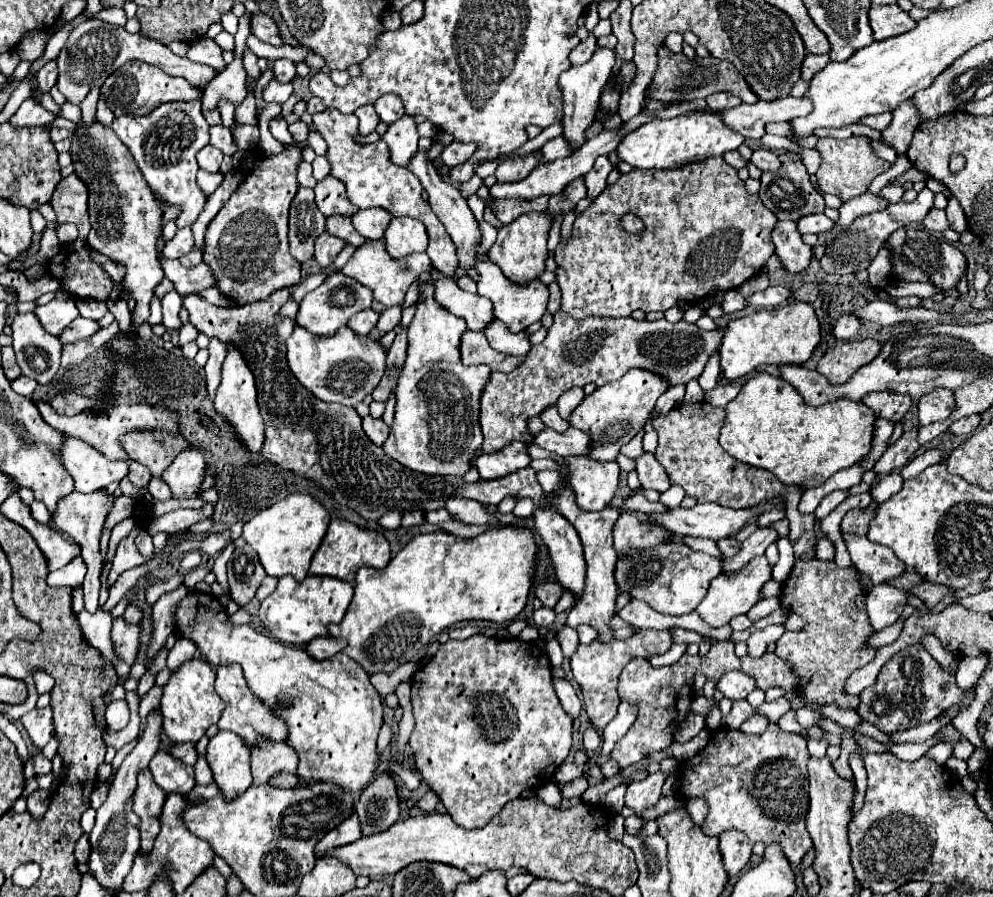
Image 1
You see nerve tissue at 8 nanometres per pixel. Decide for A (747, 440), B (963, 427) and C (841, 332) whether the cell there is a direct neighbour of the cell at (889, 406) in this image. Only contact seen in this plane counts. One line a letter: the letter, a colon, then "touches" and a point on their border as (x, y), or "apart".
A: touches (870, 409)
B: apart
C: apart

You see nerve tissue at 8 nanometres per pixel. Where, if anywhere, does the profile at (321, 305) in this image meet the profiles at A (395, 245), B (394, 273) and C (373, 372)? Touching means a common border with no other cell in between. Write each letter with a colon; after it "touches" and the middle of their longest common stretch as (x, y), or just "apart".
A: apart
B: touches (359, 282)
C: touches (320, 335)

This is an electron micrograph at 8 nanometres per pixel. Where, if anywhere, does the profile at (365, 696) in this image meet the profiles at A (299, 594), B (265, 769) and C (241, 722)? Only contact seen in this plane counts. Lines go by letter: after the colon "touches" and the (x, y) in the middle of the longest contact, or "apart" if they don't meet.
A: touches (282, 641)
B: touches (296, 755)
C: touches (257, 695)

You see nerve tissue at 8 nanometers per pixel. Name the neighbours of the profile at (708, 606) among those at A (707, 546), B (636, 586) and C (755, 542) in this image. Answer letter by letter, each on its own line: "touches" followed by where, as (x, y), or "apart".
A: apart
B: touches (706, 592)
C: touches (743, 567)

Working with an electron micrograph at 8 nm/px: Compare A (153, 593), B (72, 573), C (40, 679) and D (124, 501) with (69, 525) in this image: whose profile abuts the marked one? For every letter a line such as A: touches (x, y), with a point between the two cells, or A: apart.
A: apart
B: touches (86, 570)
C: apart
D: touches (107, 513)

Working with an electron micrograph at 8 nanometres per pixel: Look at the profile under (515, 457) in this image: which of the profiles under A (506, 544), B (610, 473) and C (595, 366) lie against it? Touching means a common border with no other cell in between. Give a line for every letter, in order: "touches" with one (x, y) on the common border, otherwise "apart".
A: apart
B: touches (527, 451)
C: touches (504, 446)

